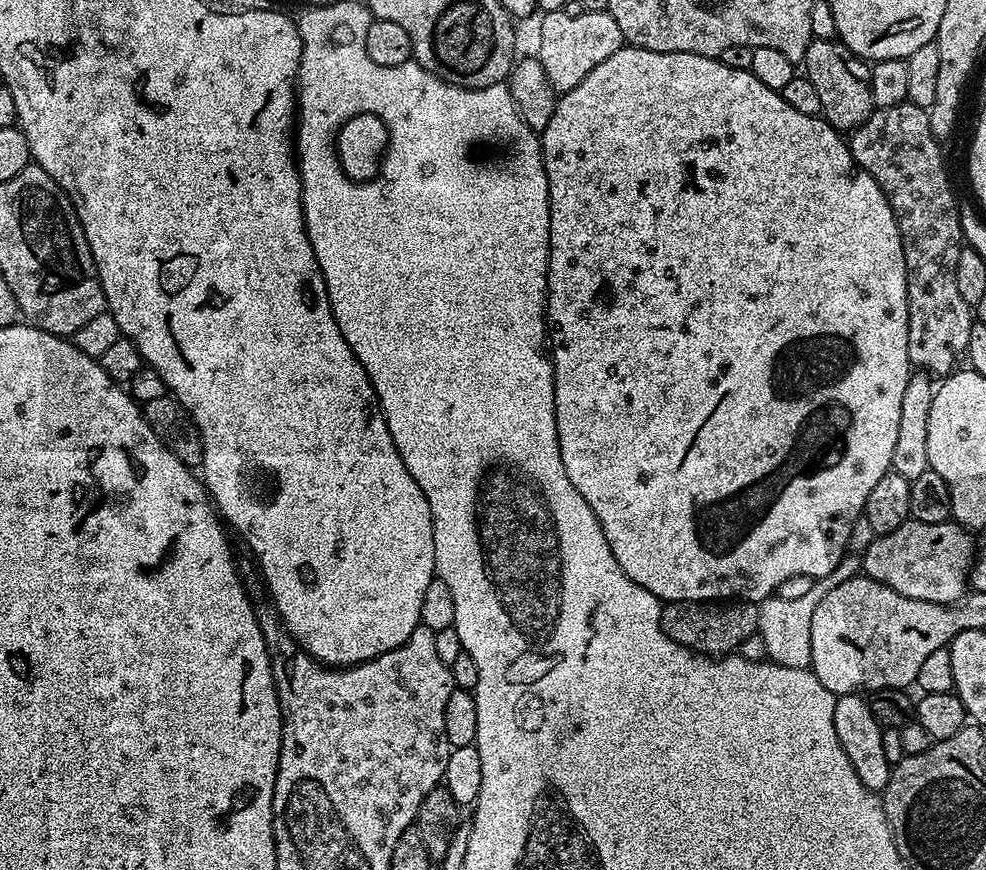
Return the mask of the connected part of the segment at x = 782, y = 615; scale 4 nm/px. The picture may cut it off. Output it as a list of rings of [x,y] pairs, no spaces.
[[[846,554],[830,574],[821,576],[816,581],[811,581],[802,594],[790,598],[782,598],[783,595],[777,594],[762,600],[759,603],[757,633],[759,639],[762,638],[767,659],[771,660],[773,664],[788,666],[790,669],[809,669],[812,661],[810,627],[813,622],[814,611],[818,610],[819,603],[834,590],[835,586],[859,575],[861,570],[861,557],[856,554]]]

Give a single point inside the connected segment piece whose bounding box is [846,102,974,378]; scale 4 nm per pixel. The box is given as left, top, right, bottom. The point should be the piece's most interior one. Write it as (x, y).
(895, 145)

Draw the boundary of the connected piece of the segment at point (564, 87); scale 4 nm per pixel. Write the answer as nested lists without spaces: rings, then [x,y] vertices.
[[[545,12],[540,20],[540,49],[538,55],[542,62],[542,70],[546,70],[546,78],[550,78],[557,93],[569,92],[598,62],[606,62],[610,54],[625,47],[626,41],[618,22],[611,12],[584,12],[578,17],[572,17],[563,12]]]

